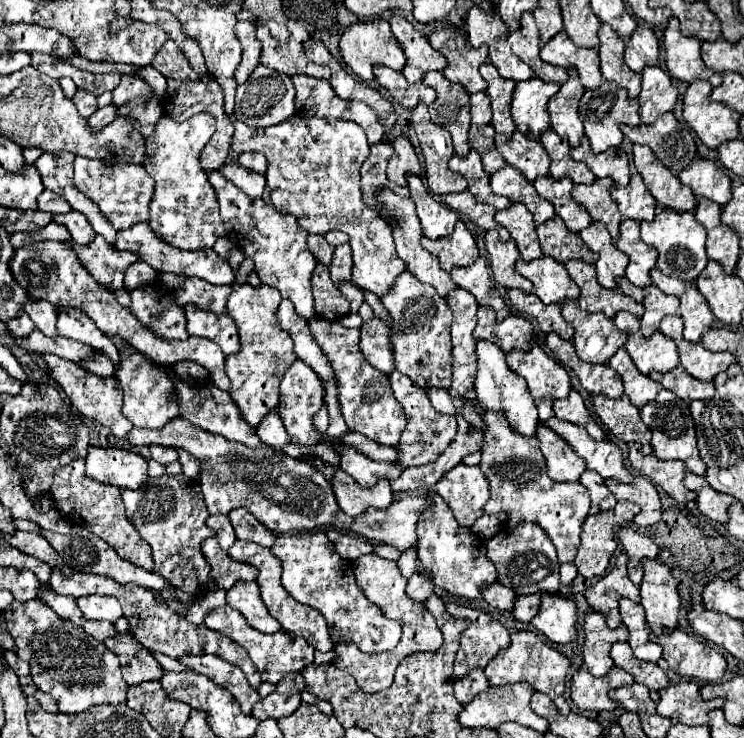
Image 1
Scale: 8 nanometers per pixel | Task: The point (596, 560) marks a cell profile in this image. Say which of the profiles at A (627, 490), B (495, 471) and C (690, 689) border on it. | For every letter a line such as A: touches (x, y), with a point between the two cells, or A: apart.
A: touches (632, 502)
B: touches (579, 538)
C: apart

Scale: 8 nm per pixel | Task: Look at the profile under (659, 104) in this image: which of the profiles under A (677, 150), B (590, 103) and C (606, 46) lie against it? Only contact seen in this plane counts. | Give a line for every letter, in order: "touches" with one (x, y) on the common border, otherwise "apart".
A: touches (656, 117)
B: touches (638, 110)
C: touches (640, 85)

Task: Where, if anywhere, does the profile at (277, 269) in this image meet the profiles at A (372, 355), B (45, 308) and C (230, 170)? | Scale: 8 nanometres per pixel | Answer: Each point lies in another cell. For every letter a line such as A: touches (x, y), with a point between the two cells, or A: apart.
A: apart
B: apart
C: touches (238, 187)

